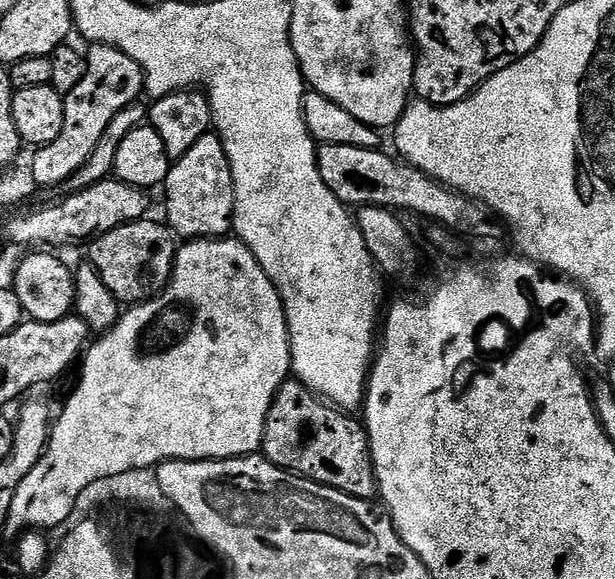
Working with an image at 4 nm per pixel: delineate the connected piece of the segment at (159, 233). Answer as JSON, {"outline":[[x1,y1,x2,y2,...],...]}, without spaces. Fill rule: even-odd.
{"outline":[[148,221,122,224,87,247,87,261,102,276,102,284,106,284,108,291,121,304,149,302,163,292,168,287,168,281,172,279,178,249,177,239,163,221]]}

